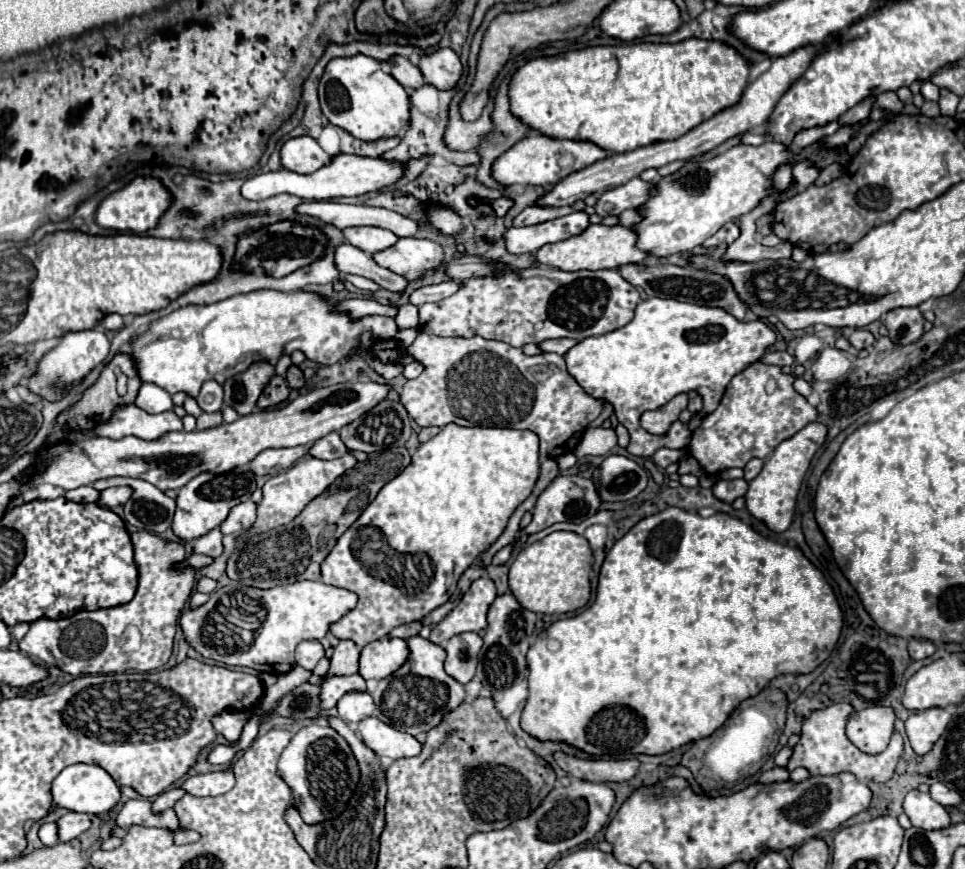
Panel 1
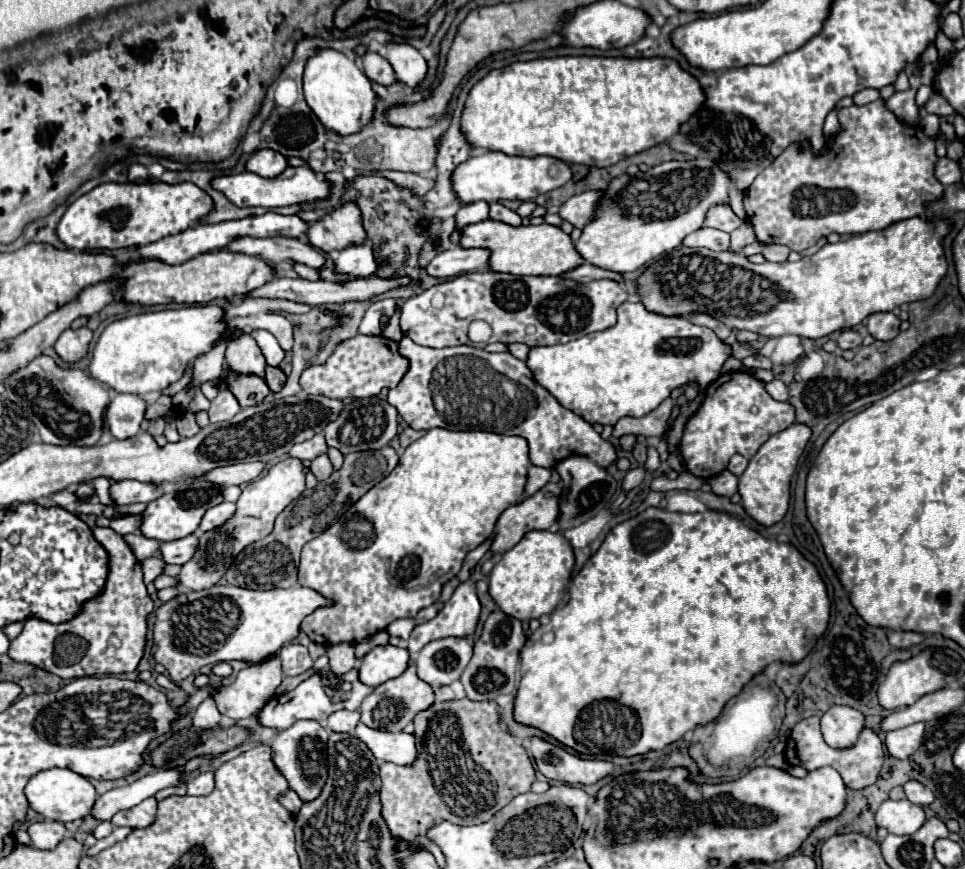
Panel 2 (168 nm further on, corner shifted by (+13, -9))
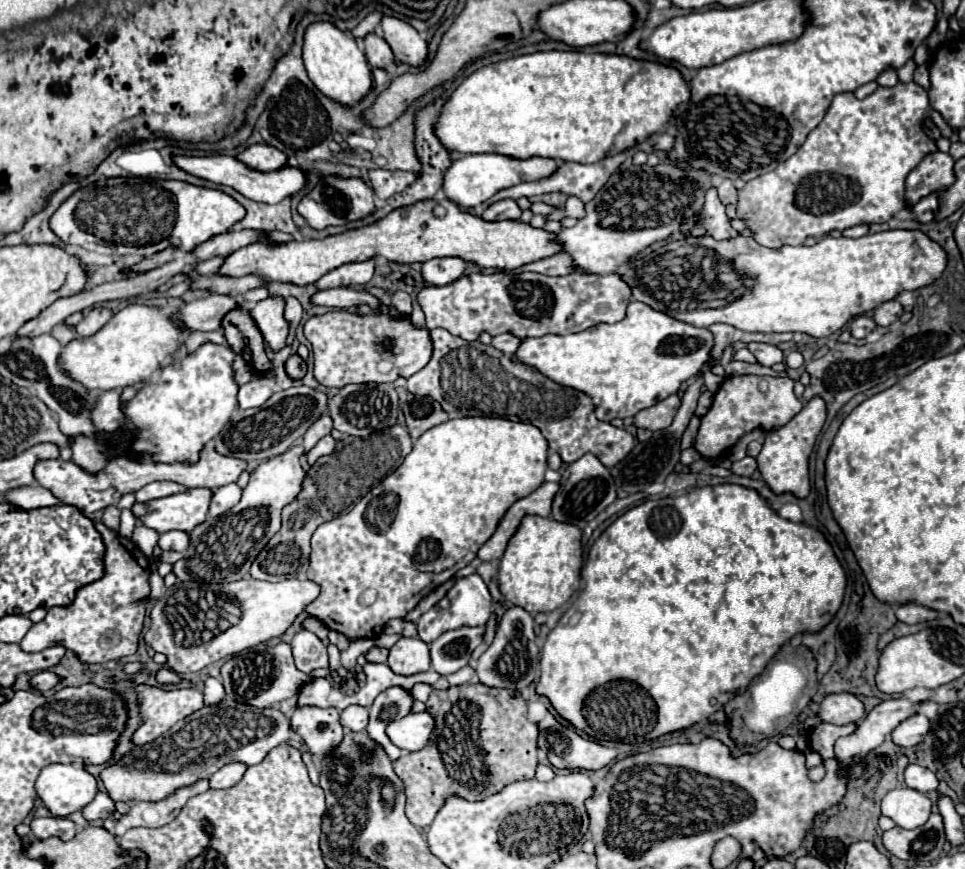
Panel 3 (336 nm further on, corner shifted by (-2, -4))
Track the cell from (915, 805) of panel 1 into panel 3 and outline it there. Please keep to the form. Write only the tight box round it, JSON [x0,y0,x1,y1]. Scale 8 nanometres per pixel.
[881,788,931,830]

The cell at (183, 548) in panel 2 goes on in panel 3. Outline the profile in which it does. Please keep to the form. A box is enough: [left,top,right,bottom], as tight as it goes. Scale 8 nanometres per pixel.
[159,530,189,552]

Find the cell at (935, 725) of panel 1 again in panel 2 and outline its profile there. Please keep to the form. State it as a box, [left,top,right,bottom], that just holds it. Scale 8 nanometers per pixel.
[884,723,924,759]

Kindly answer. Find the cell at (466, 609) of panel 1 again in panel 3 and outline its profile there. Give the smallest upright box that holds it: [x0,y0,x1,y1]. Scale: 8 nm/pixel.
[417,574,493,644]

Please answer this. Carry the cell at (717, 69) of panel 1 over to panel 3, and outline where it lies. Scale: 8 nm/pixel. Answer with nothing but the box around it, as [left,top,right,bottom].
[437,52,691,164]

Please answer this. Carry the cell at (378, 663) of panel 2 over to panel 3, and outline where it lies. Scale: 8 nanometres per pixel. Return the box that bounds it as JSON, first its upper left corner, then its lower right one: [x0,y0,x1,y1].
[387,638,429,676]

